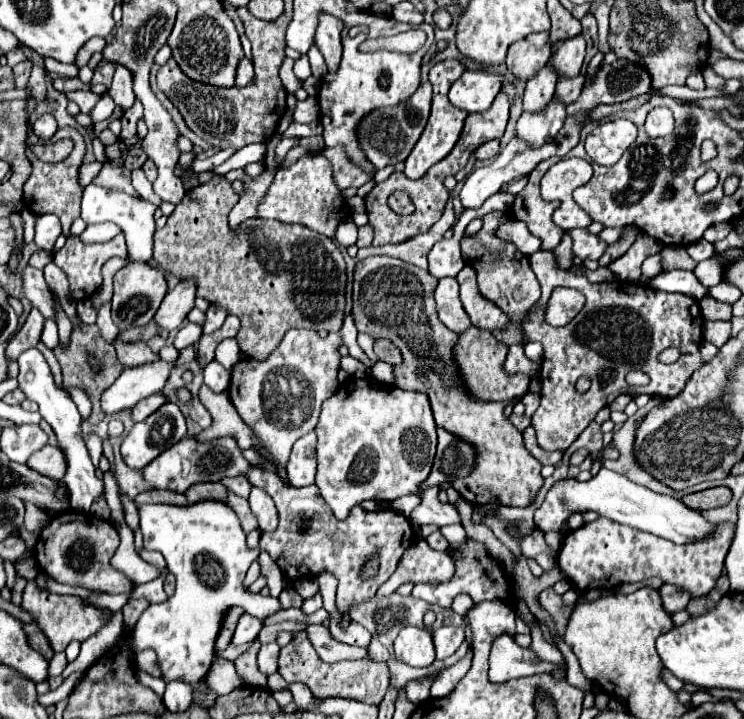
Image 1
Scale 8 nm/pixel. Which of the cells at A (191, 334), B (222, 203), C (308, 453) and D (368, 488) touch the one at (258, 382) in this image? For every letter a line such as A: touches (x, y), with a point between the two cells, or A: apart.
A: apart
B: touches (281, 342)
C: touches (294, 443)
D: touches (321, 406)

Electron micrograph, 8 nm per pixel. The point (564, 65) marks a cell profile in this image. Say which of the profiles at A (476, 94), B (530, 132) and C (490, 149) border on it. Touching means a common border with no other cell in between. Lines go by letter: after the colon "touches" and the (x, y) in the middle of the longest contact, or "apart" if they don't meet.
A: apart
B: apart
C: apart

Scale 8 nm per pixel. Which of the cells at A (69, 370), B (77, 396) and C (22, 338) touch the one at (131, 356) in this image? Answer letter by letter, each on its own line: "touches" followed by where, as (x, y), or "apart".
A: touches (117, 356)
B: apart
C: apart

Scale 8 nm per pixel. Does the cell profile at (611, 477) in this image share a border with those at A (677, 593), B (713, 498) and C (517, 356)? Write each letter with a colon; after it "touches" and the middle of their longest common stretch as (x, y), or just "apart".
A: apart
B: touches (688, 507)
C: apart

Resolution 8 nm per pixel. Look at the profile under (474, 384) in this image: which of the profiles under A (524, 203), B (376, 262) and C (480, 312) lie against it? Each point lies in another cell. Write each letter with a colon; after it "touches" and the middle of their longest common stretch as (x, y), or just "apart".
A: apart
B: touches (465, 382)
C: touches (481, 329)

